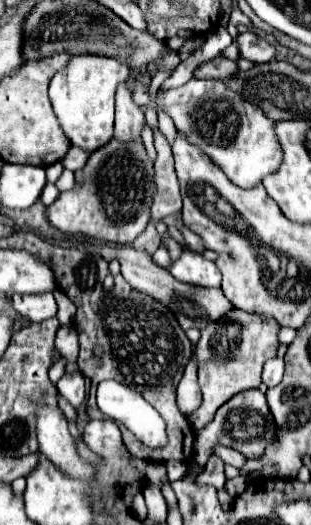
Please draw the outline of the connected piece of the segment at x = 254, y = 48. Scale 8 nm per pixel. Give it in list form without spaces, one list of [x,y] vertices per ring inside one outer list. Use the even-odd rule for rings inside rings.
[[[243,32],[235,38],[235,44],[239,46],[239,56],[245,60],[251,60],[255,64],[265,64],[275,56],[275,48],[261,36],[253,32]]]

